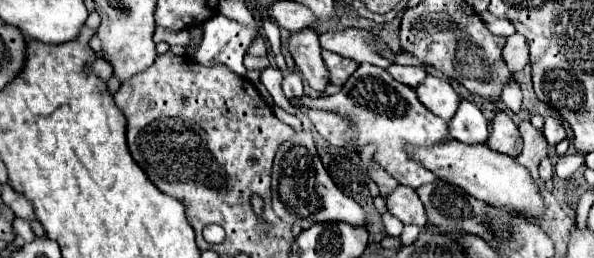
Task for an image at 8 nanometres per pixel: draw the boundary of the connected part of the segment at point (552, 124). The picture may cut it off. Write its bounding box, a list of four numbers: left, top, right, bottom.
[542,117,566,147]

